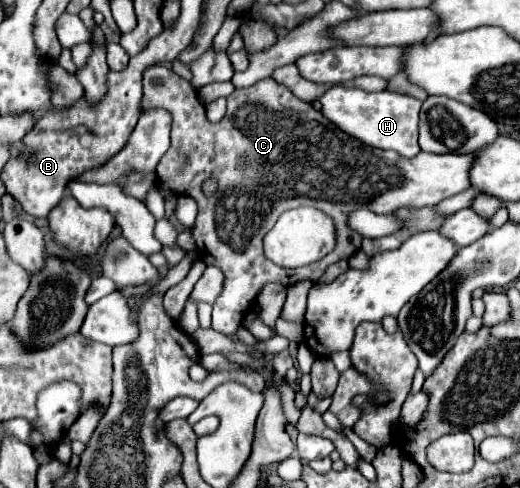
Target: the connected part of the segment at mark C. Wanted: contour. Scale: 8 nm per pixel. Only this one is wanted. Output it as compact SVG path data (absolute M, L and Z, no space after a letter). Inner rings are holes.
M153 65L147 69L147 73L143 73L143 77L145 77L143 109L163 107L173 115L171 147L161 157L155 169L157 179L167 181L167 185L173 191L179 191L179 195L187 195L197 201L199 215L195 225L191 227L197 253L207 265L215 265L225 273L223 293L213 305L213 329L219 333L235 335L247 307L255 303L255 297L265 283L273 281L273 283L293 285L303 279L317 283L331 263L337 263L339 259L349 259L353 253L357 253L361 249L363 237L355 233L347 223L351 211L359 207L367 207L369 211L375 213L395 213L397 209L403 207L421 209L421 207L437 205L439 201L469 189L469 167L473 155L455 155L455 153L435 155L435 153L421 151L411 159L403 159L395 151L369 147L359 139L343 133L321 111L317 111L311 103L297 99L291 93L291 89L277 83L273 77L257 81L255 85L245 89L235 89L227 97L227 115L217 125L207 123L205 106L199 103L197 93L189 87L189 81L175 75L169 67ZM241 159L247 159L247 167L241 167ZM211 177L217 181L217 191L211 197L207 197L203 193L203 183ZM301 205L313 205L323 213L327 213L329 217L333 217L335 227L339 227L337 247L327 257L323 257L323 261L317 261L315 265L307 265L301 269L279 269L277 265L265 259L263 237L275 225L275 221L283 211Z

